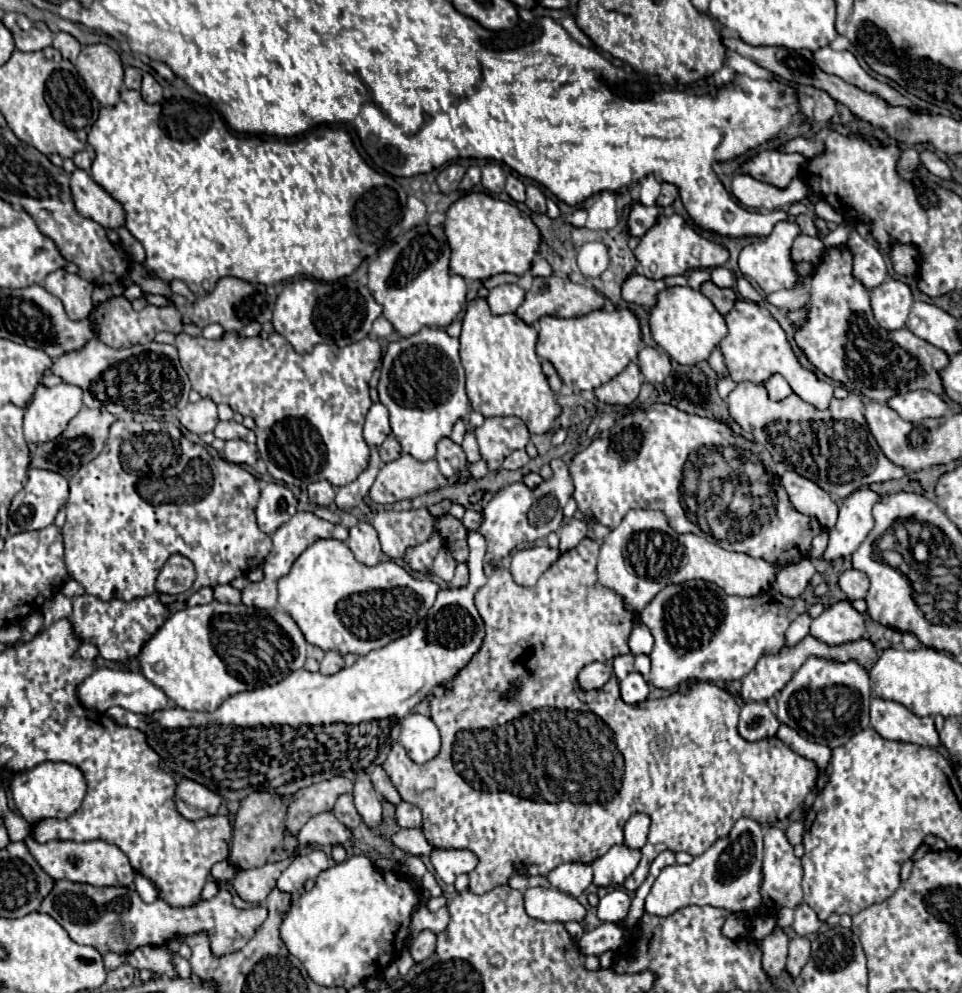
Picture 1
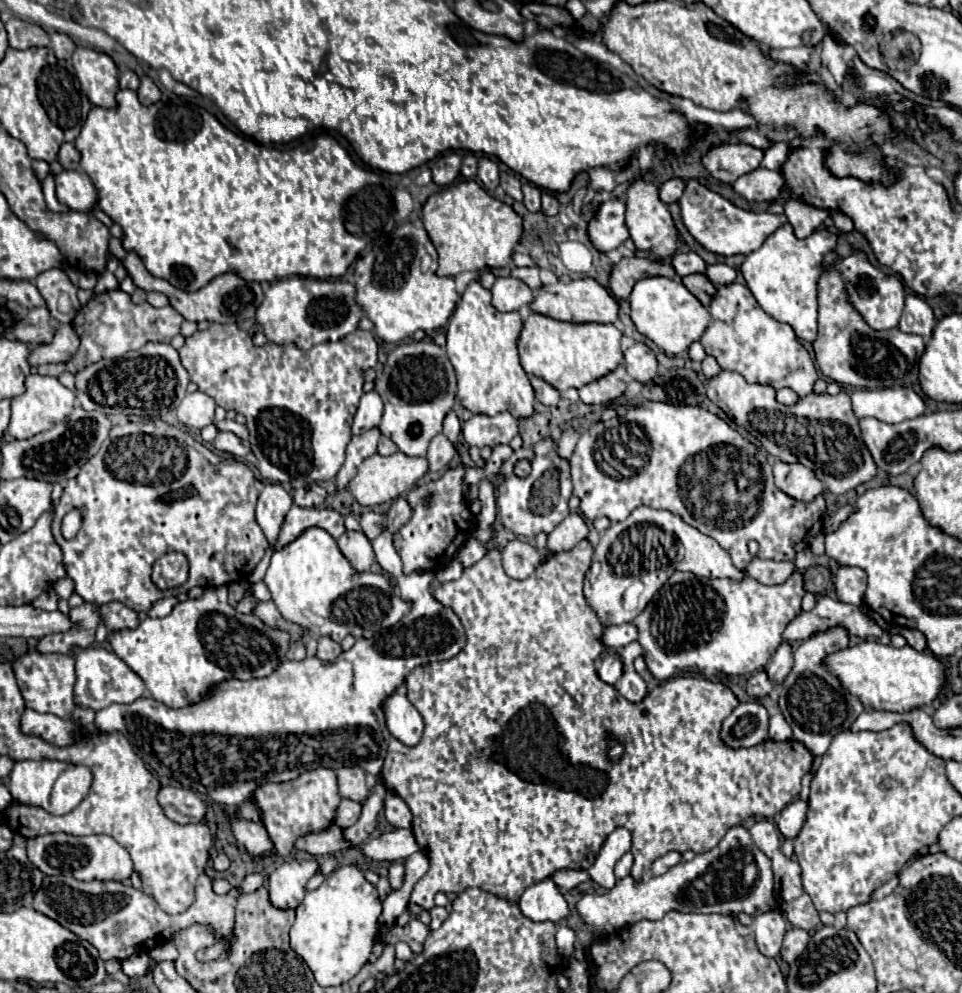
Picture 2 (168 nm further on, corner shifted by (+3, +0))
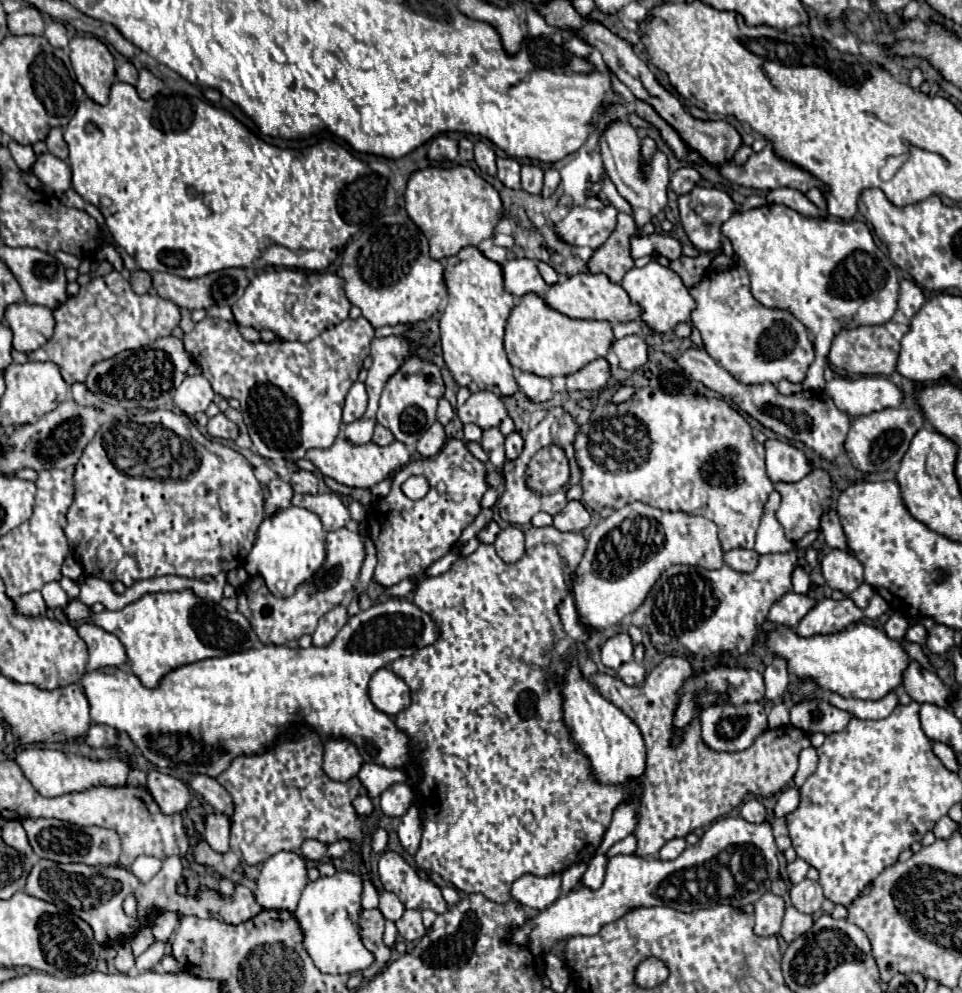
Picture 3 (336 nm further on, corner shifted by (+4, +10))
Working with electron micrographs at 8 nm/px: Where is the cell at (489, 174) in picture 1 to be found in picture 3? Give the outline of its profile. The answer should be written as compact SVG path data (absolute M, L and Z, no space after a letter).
M477 142L475 144L475 162L479 166L481 172L489 174L489 176L497 176L497 166L495 166L495 152L491 146L487 146L485 142Z

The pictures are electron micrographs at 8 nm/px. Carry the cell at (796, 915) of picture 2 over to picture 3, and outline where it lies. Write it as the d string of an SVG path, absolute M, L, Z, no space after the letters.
M803 880L799 884L795 884L791 888L791 902L799 912L805 914L815 914L817 910L821 910L821 902L823 902L823 890L819 886L819 882L813 880Z

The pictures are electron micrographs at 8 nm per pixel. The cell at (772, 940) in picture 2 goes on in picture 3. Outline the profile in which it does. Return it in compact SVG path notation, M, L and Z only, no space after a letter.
M773 892L763 894L755 902L755 934L757 936L777 936L781 928L785 912L785 902L781 896L775 896Z

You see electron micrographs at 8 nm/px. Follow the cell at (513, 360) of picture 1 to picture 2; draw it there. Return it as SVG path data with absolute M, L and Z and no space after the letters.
M472 280L448 320L444 350L456 372L456 396L472 414L494 416L498 412L510 412L514 418L528 418L534 412L534 390L520 366L516 350L522 318L518 312L498 312L490 300L490 290L478 280Z

